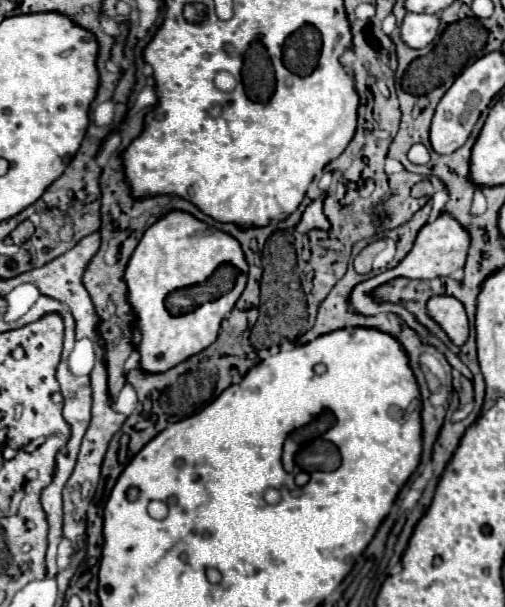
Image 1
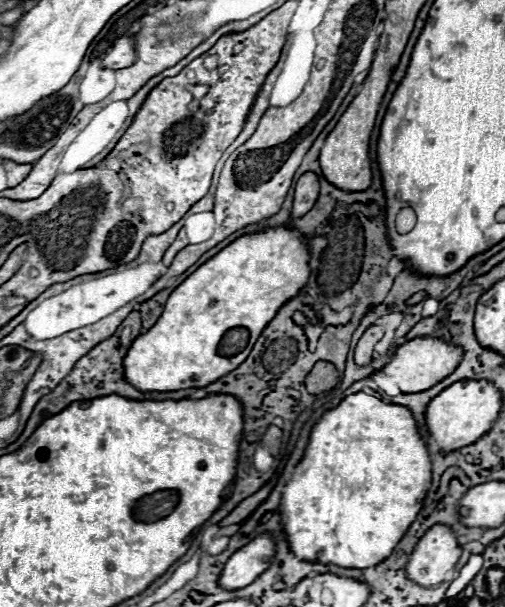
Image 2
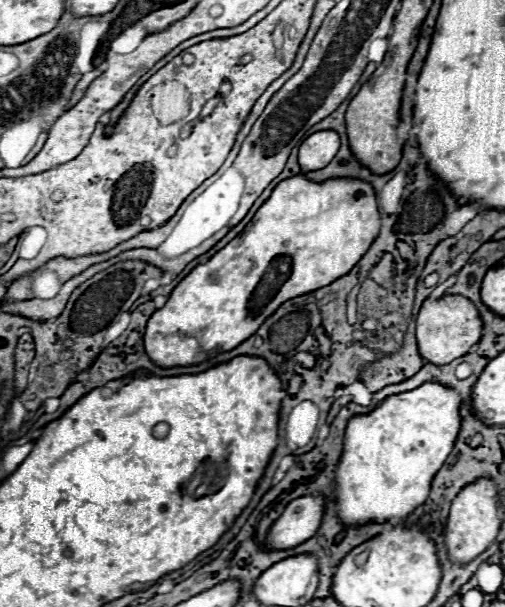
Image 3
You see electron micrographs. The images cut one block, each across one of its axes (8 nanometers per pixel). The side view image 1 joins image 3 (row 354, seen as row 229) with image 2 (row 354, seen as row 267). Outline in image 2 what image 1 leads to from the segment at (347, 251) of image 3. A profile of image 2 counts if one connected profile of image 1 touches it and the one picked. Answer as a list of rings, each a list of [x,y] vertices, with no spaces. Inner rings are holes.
[[[282,224],[278,228],[262,228],[258,232],[250,232],[228,244],[214,258],[202,264],[196,272],[192,272],[168,298],[162,316],[158,322],[144,334],[136,338],[124,358],[124,374],[126,380],[144,390],[144,392],[168,392],[168,390],[186,390],[186,388],[202,388],[218,378],[226,376],[234,368],[238,368],[254,342],[268,326],[268,322],[276,316],[276,312],[306,286],[310,278],[308,266],[308,244],[304,234],[294,230],[290,224]],[[236,326],[244,326],[250,332],[248,346],[234,356],[220,356],[218,344],[222,336]]]

